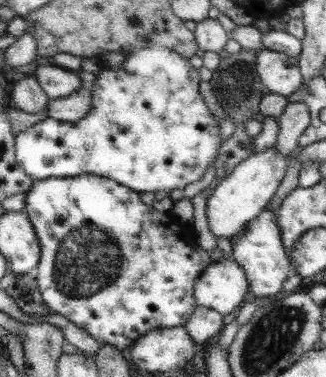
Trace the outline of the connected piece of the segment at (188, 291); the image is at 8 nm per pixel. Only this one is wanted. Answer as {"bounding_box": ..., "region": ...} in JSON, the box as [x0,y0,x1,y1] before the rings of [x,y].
{"bounding_box":[25,174,212,354],"region":[[[92,174],[75,178],[59,177],[39,180],[27,194],[25,211],[34,221],[35,228],[38,229],[38,235],[42,241],[42,262],[36,273],[45,302],[52,308],[53,312],[67,317],[77,326],[84,328],[102,347],[113,345],[121,353],[127,354],[131,345],[139,341],[141,337],[146,336],[149,331],[153,331],[155,328],[183,327],[190,320],[194,311],[197,310],[198,301],[194,296],[194,286],[202,276],[202,272],[212,263],[211,258],[209,258],[209,251],[205,252],[197,246],[195,236],[191,232],[183,232],[181,222],[177,222],[177,218],[173,214],[163,214],[163,212],[157,212],[155,208],[143,204],[135,189],[127,188],[126,185],[109,176]]]}

